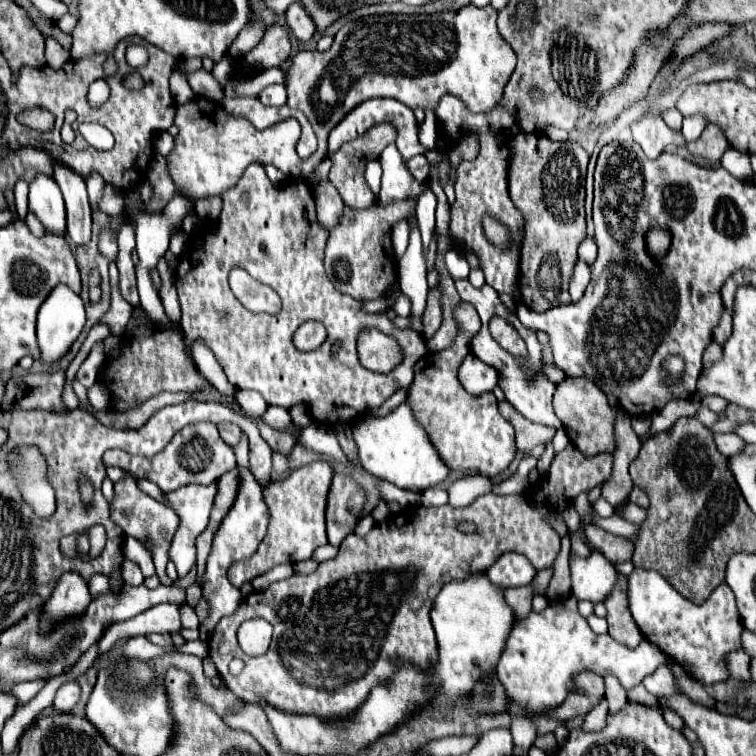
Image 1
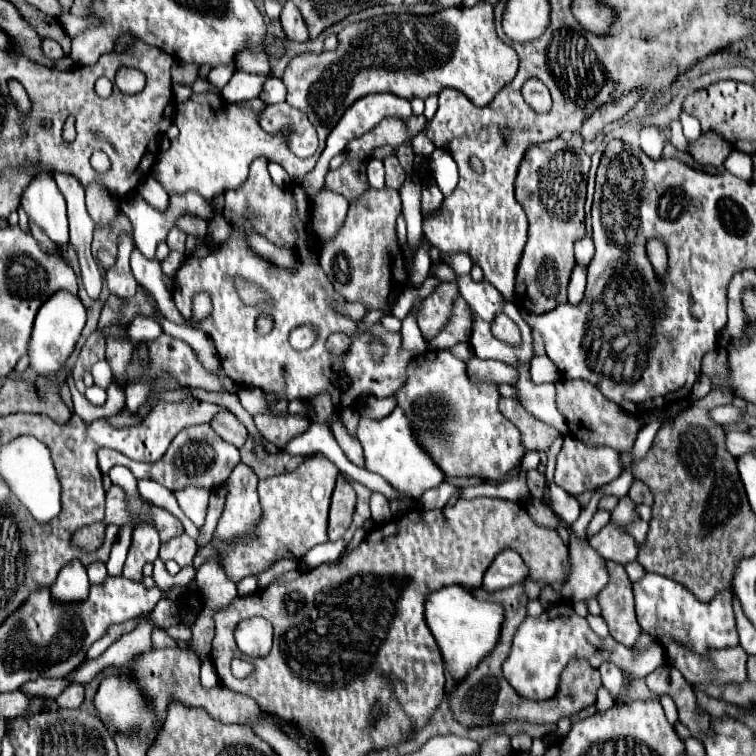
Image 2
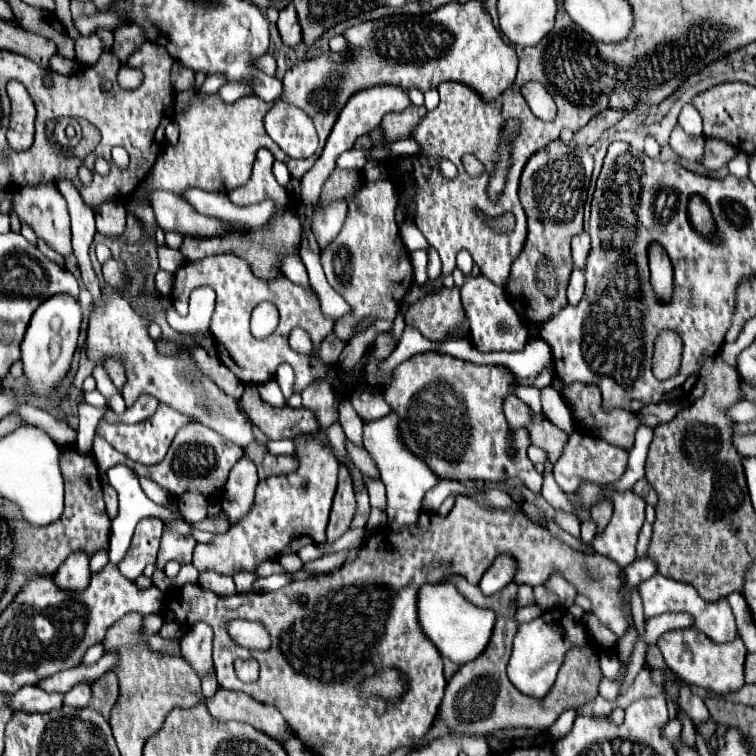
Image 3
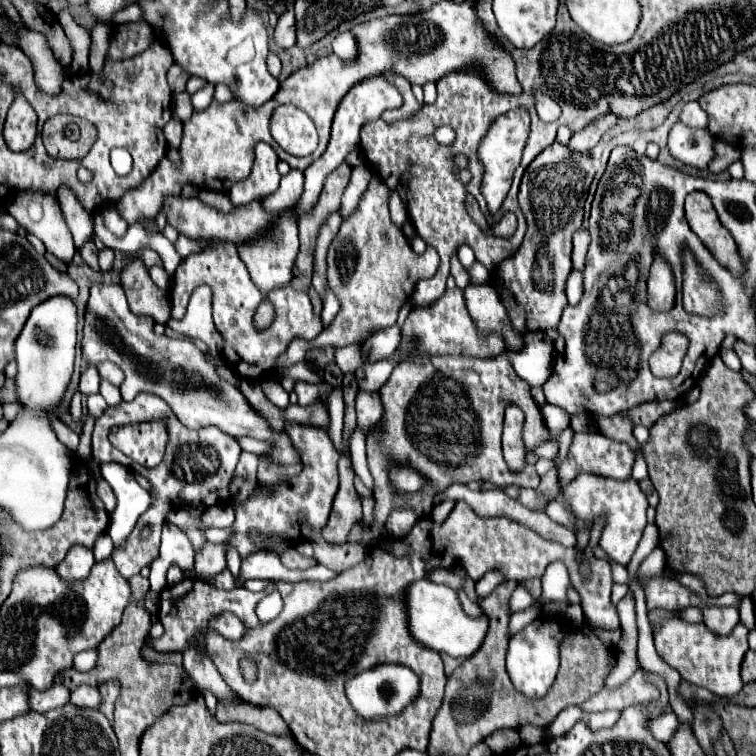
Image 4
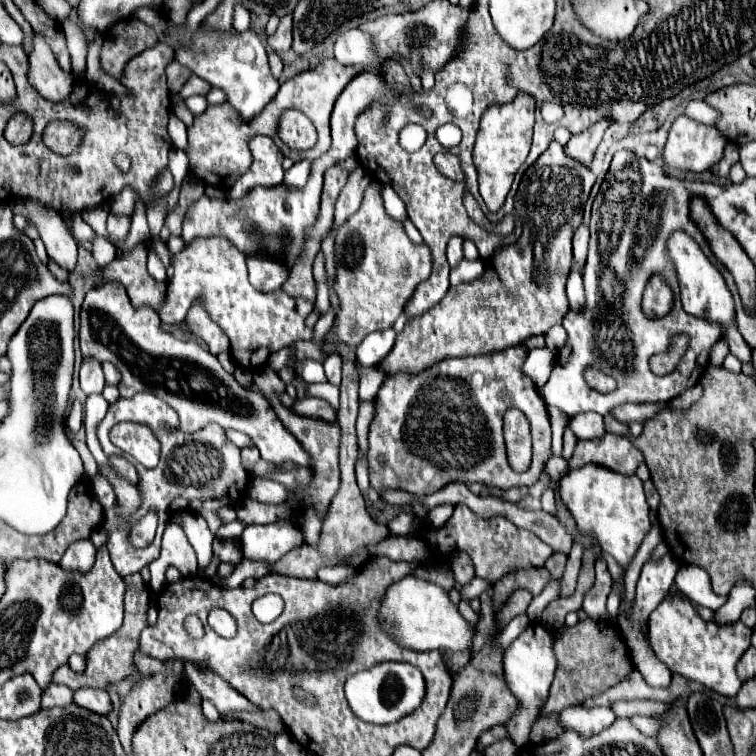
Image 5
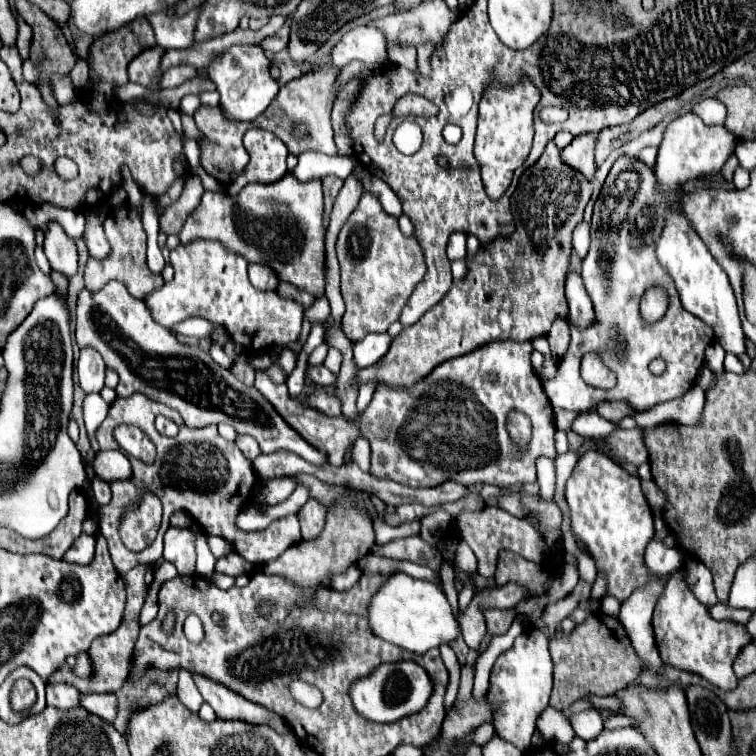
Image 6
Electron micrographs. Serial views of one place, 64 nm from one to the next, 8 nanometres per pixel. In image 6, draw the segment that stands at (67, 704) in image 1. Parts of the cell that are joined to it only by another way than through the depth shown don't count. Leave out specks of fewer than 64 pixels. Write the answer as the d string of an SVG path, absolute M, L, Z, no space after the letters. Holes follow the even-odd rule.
M82 694L82 706L110 724L118 714L118 698L114 694Z

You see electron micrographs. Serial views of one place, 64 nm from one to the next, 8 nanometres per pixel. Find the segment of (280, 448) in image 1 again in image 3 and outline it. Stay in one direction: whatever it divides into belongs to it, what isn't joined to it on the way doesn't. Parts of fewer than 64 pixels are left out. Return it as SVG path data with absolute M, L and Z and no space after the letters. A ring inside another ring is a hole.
M254 384L244 386L244 394L240 398L246 414L256 422L256 426L270 438L270 440L282 440L282 438L294 438L296 434L312 434L320 430L320 424L316 420L316 414L308 408L274 408L268 402L264 402L258 394L258 388Z

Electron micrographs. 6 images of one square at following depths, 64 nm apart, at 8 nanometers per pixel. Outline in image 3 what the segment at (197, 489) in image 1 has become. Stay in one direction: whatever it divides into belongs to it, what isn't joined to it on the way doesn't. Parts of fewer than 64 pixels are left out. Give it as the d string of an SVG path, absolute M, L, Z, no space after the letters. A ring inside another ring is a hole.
M184 494L178 500L178 508L182 512L182 516L188 522L200 522L202 518L206 518L206 510L208 510L208 500L200 494ZM164 530L160 541L156 568L164 570L164 566L170 560L176 560L180 564L190 564L194 546L196 546L196 540L192 536L179 536L173 531Z

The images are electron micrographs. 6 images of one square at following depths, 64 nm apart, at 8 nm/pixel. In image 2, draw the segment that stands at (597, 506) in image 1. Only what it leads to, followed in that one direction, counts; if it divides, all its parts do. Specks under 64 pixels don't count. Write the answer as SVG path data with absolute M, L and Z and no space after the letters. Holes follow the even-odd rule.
M605 510L596 511L591 522L588 525L587 530L590 530L589 536L593 536L599 532L609 522L610 514L610 512L606 512Z

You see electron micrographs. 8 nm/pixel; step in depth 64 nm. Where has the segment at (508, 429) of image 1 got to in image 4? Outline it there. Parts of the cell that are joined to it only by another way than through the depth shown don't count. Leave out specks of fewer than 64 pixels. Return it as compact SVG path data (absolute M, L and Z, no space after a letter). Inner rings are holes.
M500 354L496 358L464 358L464 356L412 356L410 360L400 362L388 382L380 388L380 400L384 406L384 414L380 422L370 430L368 434L368 468L374 478L374 498L376 498L376 522L372 526L384 526L388 514L396 508L410 508L416 512L418 518L430 516L430 500L436 492L446 490L450 484L460 482L468 484L472 480L492 482L498 488L506 486L526 486L526 488L538 488L540 476L536 472L536 454L534 448L548 442L548 428L544 424L540 406L532 400L530 384L522 380L506 354ZM516 404L526 414L526 426L524 426L524 444L528 450L528 466L522 472L510 472L506 466L506 460L502 456L502 422L504 422L504 410L506 406ZM392 466L410 466L416 472L420 472L426 478L426 486L416 494L404 494L404 498L398 498L396 490L390 482L390 468Z

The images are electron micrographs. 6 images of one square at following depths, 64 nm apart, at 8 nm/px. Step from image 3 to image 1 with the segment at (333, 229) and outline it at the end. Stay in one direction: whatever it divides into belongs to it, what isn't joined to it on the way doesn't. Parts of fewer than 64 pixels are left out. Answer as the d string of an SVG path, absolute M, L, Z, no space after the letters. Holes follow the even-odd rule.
M320 182L316 192L314 192L314 200L316 200L316 214L318 214L318 224L326 230L332 230L344 212L344 200L340 198L340 194L334 190L334 186L330 182Z

